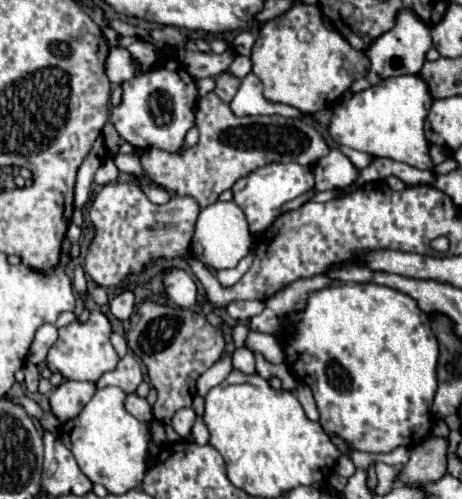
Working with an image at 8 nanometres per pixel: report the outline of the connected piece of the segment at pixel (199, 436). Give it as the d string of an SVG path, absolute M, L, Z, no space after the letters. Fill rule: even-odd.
M197 416L193 428L191 428L191 438L197 442L197 444L207 444L209 442L209 432L207 432L207 426L203 422L201 416Z

